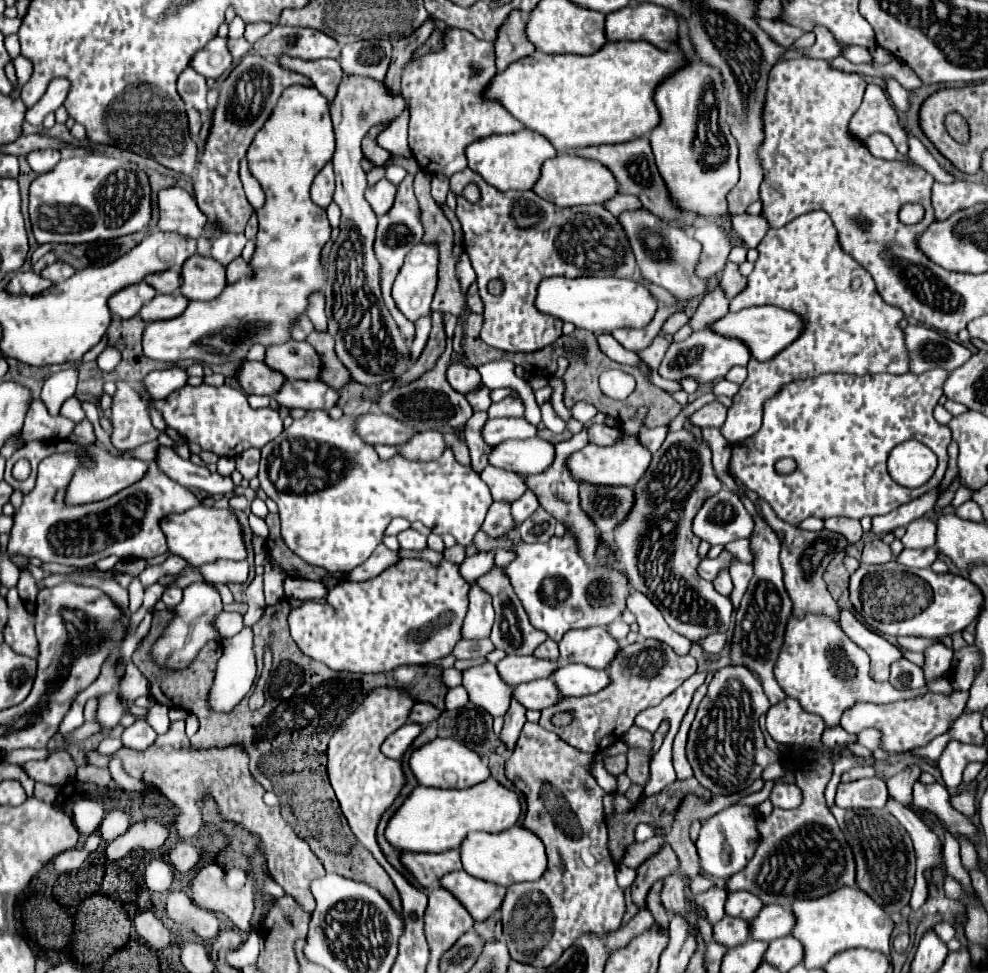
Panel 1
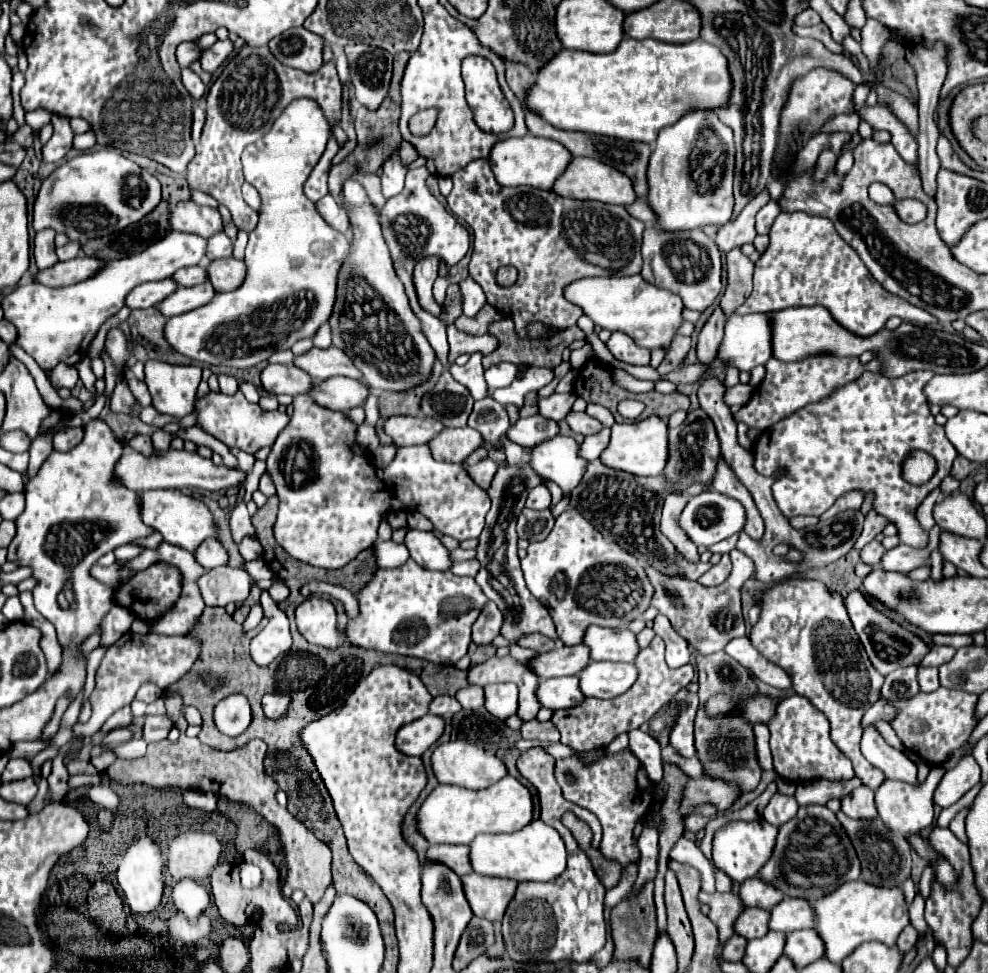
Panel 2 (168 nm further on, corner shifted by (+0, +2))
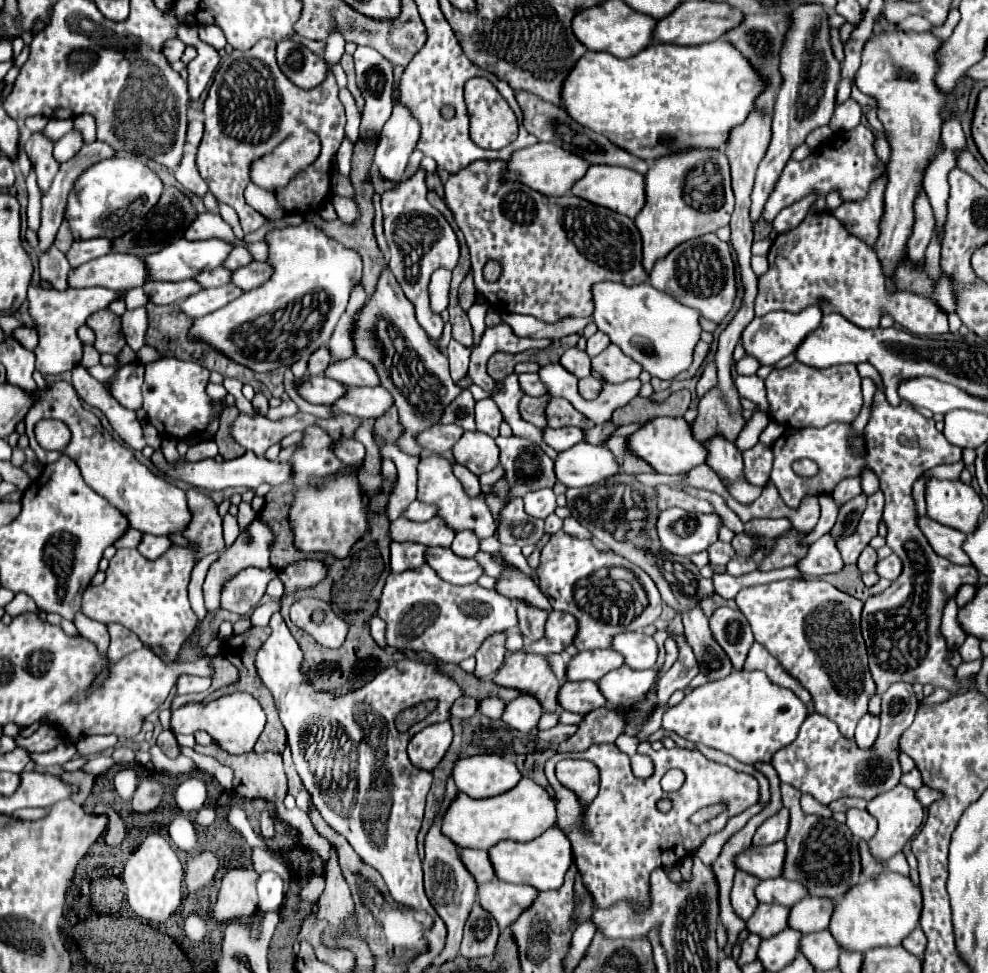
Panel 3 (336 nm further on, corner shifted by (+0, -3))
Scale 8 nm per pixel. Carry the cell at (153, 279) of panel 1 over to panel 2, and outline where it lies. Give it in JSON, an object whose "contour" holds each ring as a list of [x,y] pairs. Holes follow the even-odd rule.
{"contour":[[[192,266],[192,268],[182,268],[178,270],[172,280],[178,284],[178,286],[196,286],[196,284],[202,284],[206,282],[206,270],[202,266]]]}

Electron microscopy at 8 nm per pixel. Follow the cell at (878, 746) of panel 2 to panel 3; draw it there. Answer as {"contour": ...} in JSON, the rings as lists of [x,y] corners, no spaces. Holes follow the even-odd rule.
{"contour":[[[866,713],[856,727],[856,743],[860,747],[870,747],[874,745],[876,737],[878,737],[878,729],[880,729],[880,719],[876,715]]]}

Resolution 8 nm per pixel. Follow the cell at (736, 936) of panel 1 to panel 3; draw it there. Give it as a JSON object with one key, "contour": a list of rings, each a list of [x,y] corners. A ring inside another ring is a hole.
{"contour":[[[760,903],[754,915],[748,919],[746,927],[750,933],[758,933],[762,939],[766,939],[788,927],[788,915],[790,915],[790,907]]]}

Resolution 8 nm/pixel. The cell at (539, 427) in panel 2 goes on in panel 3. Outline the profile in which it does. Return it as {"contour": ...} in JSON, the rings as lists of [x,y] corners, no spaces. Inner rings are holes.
{"contour":[[[562,427],[562,429],[544,429],[544,439],[556,451],[566,451],[582,441],[586,441],[586,431],[580,427]]]}

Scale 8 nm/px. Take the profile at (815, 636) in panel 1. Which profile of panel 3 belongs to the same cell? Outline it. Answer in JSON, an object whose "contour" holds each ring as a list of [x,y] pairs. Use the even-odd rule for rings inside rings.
{"contour":[[[782,579],[742,589],[736,605],[746,615],[754,639],[810,691],[814,709],[834,721],[842,735],[854,737],[856,723],[876,693],[860,631],[864,603],[822,579]]]}

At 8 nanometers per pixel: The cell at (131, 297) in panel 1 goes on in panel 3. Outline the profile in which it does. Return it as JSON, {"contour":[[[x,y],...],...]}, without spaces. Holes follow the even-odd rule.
{"contour":[[[196,279],[186,281],[148,281],[144,285],[144,293],[150,297],[152,303],[166,305],[166,303],[180,303],[186,297],[198,293],[202,287]]]}

